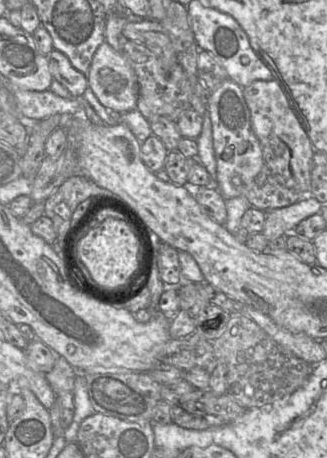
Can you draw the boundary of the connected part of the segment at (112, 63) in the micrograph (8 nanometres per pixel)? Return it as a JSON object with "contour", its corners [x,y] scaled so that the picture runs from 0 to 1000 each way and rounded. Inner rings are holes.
{"contour":[[[324,90],[291,111],[266,172],[269,188],[330,240],[379,247],[416,238],[413,155],[379,116],[349,109]]]}

